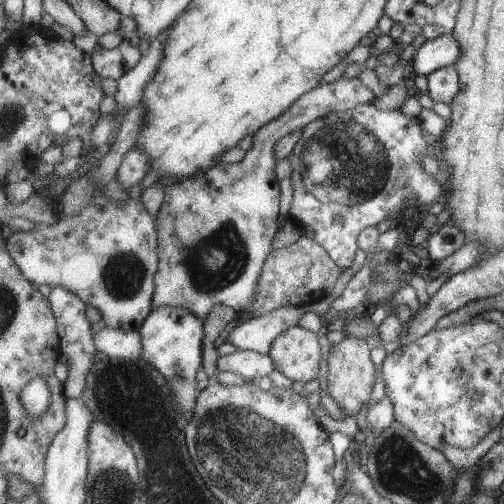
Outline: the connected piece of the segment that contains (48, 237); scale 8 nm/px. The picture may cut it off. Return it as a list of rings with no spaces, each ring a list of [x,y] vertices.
[[[98,187],[95,192],[93,200],[86,206],[86,208],[79,214],[66,219],[58,218],[59,220],[53,226],[46,226],[45,224],[38,223],[36,229],[32,233],[22,232],[21,230],[14,230],[14,233],[7,240],[7,248],[14,258],[14,261],[18,264],[18,267],[23,271],[25,278],[35,283],[37,286],[43,286],[47,284],[50,288],[53,287],[65,287],[67,290],[73,291],[78,294],[87,304],[96,307],[102,314],[102,320],[104,325],[111,327],[112,329],[121,329],[124,331],[140,331],[143,328],[144,322],[147,317],[153,312],[152,305],[154,304],[154,294],[156,291],[156,276],[158,273],[158,264],[160,261],[159,241],[158,241],[158,223],[151,218],[151,214],[145,210],[143,202],[139,198],[128,198],[123,204],[122,208],[119,208],[117,201],[107,200],[103,196],[103,190],[105,187]]]

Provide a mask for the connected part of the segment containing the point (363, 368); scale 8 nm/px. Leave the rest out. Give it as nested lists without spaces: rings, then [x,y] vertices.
[[[347,334],[342,341],[331,346],[329,350],[328,375],[326,376],[327,390],[345,416],[359,414],[361,408],[368,406],[375,380],[377,380],[375,378],[377,366],[371,358],[372,348],[365,341],[365,339],[355,338],[355,336]]]

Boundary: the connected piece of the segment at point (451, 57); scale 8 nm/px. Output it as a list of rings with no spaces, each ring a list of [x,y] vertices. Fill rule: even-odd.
[[[451,32],[421,45],[411,59],[417,75],[430,75],[435,69],[455,64],[461,54],[458,39]]]

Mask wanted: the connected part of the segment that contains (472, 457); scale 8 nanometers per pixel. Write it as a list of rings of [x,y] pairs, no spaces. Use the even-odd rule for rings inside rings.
[[[501,424],[489,431],[489,434],[472,448],[456,448],[454,446],[443,445],[437,448],[445,454],[445,458],[453,464],[456,470],[470,472],[472,466],[484,456],[484,454],[499,440]]]

